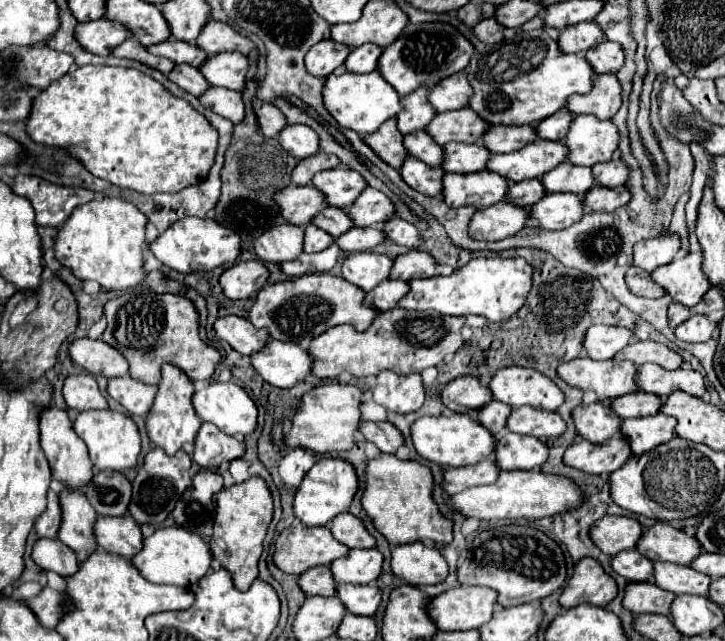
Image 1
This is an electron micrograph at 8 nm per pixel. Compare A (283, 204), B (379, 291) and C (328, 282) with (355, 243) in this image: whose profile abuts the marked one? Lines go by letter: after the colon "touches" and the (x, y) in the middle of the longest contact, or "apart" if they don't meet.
A: apart
B: apart
C: apart

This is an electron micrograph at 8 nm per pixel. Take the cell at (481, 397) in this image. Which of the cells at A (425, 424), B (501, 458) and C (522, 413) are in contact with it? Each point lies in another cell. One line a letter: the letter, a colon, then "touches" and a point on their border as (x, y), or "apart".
A: touches (463, 412)
B: apart
C: apart

